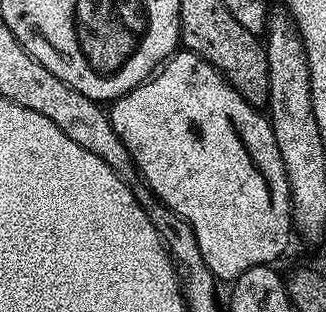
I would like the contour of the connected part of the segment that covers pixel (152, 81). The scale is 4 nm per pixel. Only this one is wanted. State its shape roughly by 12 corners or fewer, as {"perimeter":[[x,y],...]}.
{"perimeter":[[191,50],[109,103],[215,279],[292,234],[270,127]]}

